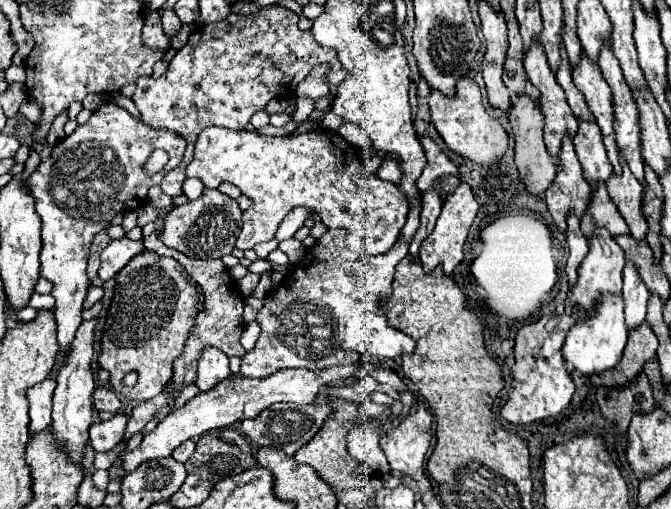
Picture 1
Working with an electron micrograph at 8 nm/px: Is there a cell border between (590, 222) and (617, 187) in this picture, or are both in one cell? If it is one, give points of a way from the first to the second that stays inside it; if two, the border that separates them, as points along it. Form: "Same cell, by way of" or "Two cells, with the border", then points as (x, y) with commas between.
Two cells, with the border (605, 184), (607, 187), (607, 192), (610, 194), (612, 201), (614, 201), (616, 207), (618, 207), (618, 211), (626, 220), (631, 235)

